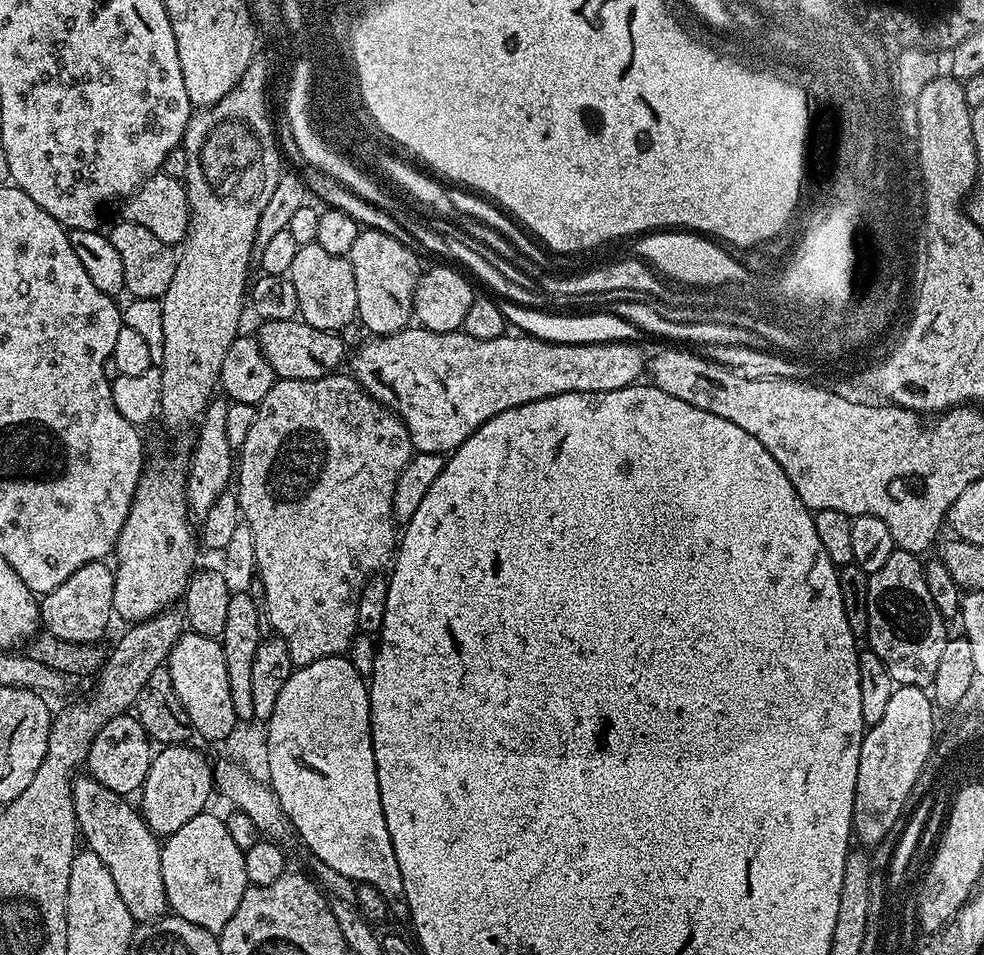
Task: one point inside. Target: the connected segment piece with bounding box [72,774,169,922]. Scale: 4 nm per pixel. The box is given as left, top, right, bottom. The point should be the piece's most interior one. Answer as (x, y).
(118, 834)

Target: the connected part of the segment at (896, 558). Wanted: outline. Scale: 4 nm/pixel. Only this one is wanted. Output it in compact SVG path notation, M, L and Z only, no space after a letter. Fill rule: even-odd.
M899 550L892 552L890 559L882 565L882 570L874 570L868 577L867 647L882 662L882 666L886 666L893 685L905 684L928 690L934 682L938 661L942 658L942 650L949 638L950 629L938 606L934 606L934 598L930 598L930 589L926 587L921 557Z

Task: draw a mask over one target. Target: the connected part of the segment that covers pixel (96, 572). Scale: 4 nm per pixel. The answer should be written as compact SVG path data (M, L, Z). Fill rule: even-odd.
M95 560L86 566L78 566L62 586L43 593L40 605L40 623L43 631L54 634L66 642L95 644L103 641L108 623L114 620L115 571L105 561ZM108 567L108 568L107 568Z

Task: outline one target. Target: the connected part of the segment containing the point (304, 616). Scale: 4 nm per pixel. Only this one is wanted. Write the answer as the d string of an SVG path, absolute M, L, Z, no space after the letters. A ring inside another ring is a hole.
M340 375L323 376L317 380L277 379L270 394L266 394L266 398L262 398L262 402L256 405L254 426L250 426L250 434L246 434L246 442L238 450L238 467L234 472L234 491L240 499L240 514L254 538L258 584L264 587L262 608L266 613L267 623L268 620L272 623L271 631L286 642L286 650L290 650L290 658L296 666L345 655L352 645L352 638L358 632L358 602L362 590L373 576L389 567L398 547L398 528L395 528L397 525L392 514L394 486L414 455L412 439L403 420L383 404L379 404L370 394L366 394L355 376Z

